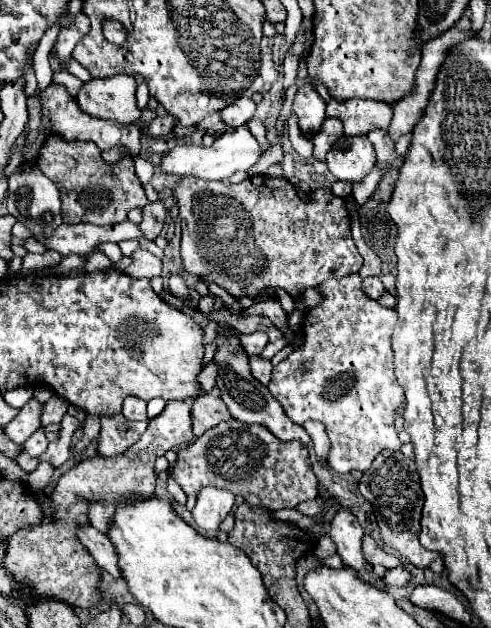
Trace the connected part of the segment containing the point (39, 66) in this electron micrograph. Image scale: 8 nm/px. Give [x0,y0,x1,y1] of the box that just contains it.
[34,21,60,92]

